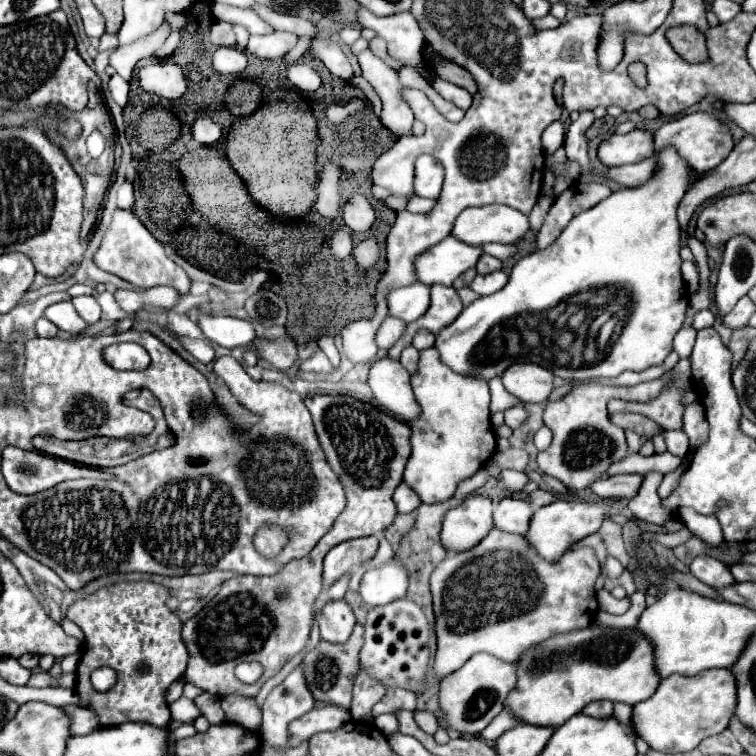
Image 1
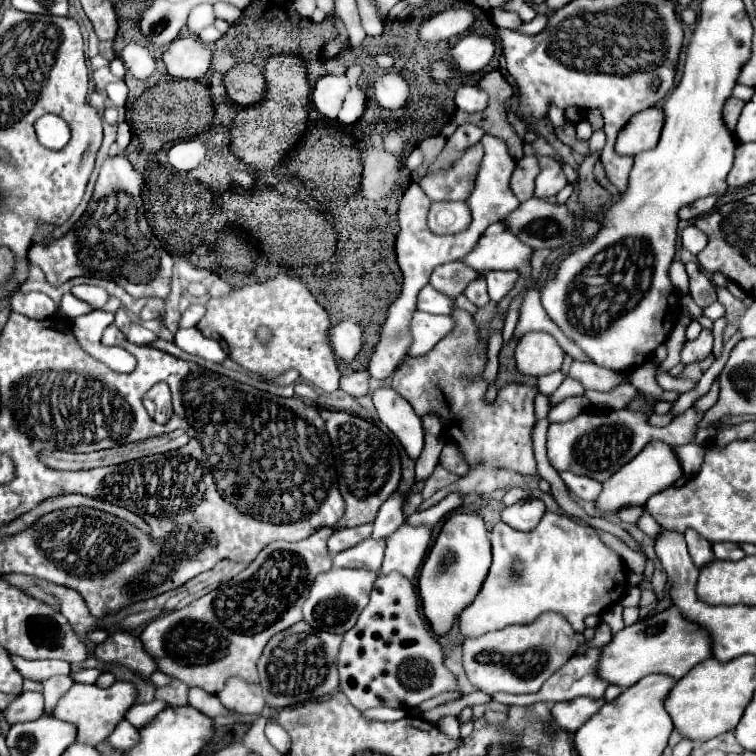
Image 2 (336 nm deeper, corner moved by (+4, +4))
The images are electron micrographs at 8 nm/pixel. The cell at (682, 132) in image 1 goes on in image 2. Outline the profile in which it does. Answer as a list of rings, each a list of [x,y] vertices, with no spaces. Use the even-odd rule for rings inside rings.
[[[730,97],[730,99],[726,101],[726,105],[724,105],[724,121],[728,123],[728,129],[730,129],[730,131],[734,131],[736,121],[738,121],[740,111],[742,111],[744,105],[746,105],[746,103],[740,101],[740,99],[736,99],[736,97]]]

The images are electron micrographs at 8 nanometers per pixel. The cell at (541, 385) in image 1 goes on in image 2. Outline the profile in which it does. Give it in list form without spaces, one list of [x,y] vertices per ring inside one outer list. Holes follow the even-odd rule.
[[[530,331],[518,341],[516,365],[518,371],[524,375],[540,377],[554,373],[562,367],[562,361],[564,351],[550,333]]]

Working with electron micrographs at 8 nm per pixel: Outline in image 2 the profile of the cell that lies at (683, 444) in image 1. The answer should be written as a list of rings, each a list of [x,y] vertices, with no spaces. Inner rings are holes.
[[[588,407],[578,417],[564,423],[552,423],[548,427],[548,461],[556,471],[572,471],[576,475],[586,475],[604,483],[620,467],[632,461],[652,439],[660,439],[674,447],[692,443],[702,417],[704,411],[690,407],[666,427],[654,427],[648,425],[648,415],[642,413],[640,409],[624,407],[624,409],[604,411],[604,409]]]

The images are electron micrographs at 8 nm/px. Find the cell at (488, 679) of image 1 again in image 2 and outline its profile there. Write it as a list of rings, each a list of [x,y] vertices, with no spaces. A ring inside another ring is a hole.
[[[542,613],[534,623],[528,625],[508,625],[506,629],[498,629],[498,631],[488,631],[480,637],[468,637],[462,645],[462,653],[464,653],[464,669],[468,679],[484,693],[536,693],[544,681],[556,673],[574,653],[580,645],[584,645],[584,635],[576,633],[572,629],[572,625],[560,617],[560,613]]]

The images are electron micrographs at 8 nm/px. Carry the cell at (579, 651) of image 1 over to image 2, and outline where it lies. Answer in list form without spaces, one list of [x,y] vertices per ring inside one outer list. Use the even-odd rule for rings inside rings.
[[[670,607],[620,631],[602,649],[598,673],[608,683],[630,687],[650,673],[664,673],[682,679],[692,667],[712,657],[712,637],[698,623],[688,621],[678,607]]]

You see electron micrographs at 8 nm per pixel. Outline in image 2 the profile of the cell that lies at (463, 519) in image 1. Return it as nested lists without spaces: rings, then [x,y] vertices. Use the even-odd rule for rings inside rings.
[[[454,513],[446,519],[434,547],[430,549],[418,577],[418,593],[422,601],[422,611],[434,635],[450,633],[458,615],[476,599],[482,589],[484,577],[488,575],[490,539],[484,521],[476,513]]]

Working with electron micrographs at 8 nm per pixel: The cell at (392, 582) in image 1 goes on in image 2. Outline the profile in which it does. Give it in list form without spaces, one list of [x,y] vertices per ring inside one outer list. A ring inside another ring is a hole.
[[[410,523],[400,525],[386,539],[386,553],[380,569],[382,575],[398,571],[408,579],[414,579],[428,551],[430,539],[432,539],[432,527],[428,525],[410,525]]]

